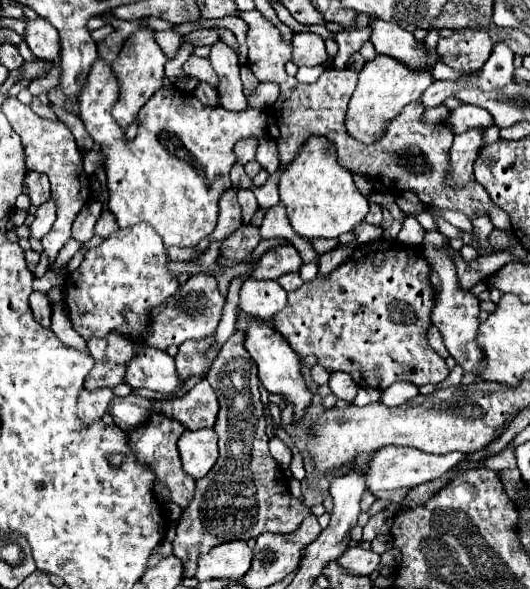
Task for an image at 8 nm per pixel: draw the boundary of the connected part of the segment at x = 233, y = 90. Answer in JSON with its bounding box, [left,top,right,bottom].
[209,41,249,111]

